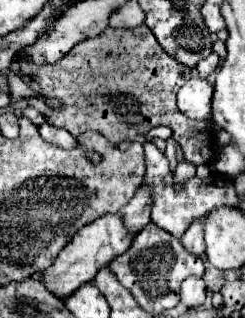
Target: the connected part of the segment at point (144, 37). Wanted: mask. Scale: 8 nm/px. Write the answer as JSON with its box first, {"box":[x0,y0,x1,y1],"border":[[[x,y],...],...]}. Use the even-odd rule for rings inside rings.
{"box":[17,24,217,166],"border":[[[145,24],[131,30],[107,26],[97,38],[75,44],[71,52],[53,64],[35,64],[25,54],[17,62],[19,70],[39,84],[39,94],[45,100],[63,102],[61,108],[47,106],[47,112],[43,112],[45,120],[69,130],[73,136],[97,130],[113,146],[119,146],[163,124],[171,128],[172,137],[185,152],[185,160],[199,166],[211,162],[209,156],[215,158],[217,142],[209,132],[209,121],[185,118],[175,104],[177,90],[191,78],[191,68],[173,60]]]}

